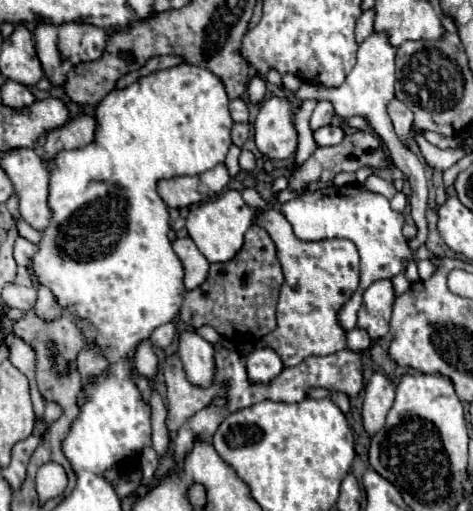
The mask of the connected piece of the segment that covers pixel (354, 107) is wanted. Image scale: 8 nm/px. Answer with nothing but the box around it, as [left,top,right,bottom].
[296,33,428,251]

